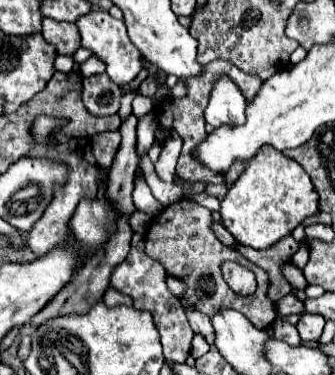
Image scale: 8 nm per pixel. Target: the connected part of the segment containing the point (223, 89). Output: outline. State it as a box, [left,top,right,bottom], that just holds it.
[205,77,245,127]

